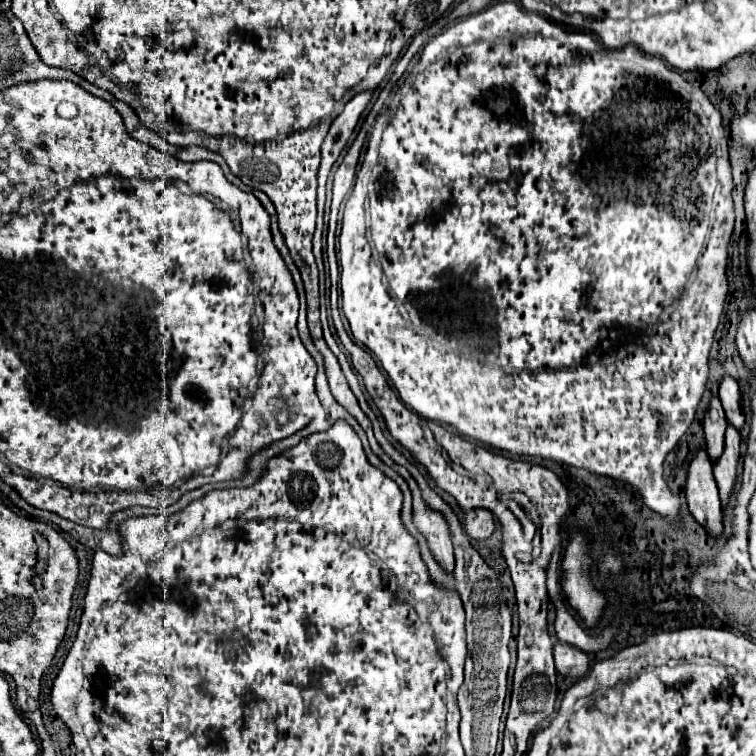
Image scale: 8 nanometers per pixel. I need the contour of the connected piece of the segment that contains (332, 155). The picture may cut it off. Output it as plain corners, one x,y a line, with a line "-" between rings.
362,92
354,100
350,100
344,108
344,112
332,122
324,144
322,144
322,164
318,170
318,222
316,222
316,234
314,234
314,254
318,260
322,260
322,230
324,230
324,200
326,200
326,178
330,174
332,164
338,160
340,152
344,150
348,138
352,136
362,110
370,102
372,92

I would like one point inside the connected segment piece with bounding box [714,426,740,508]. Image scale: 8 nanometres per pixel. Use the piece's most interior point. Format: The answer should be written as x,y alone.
726,469

